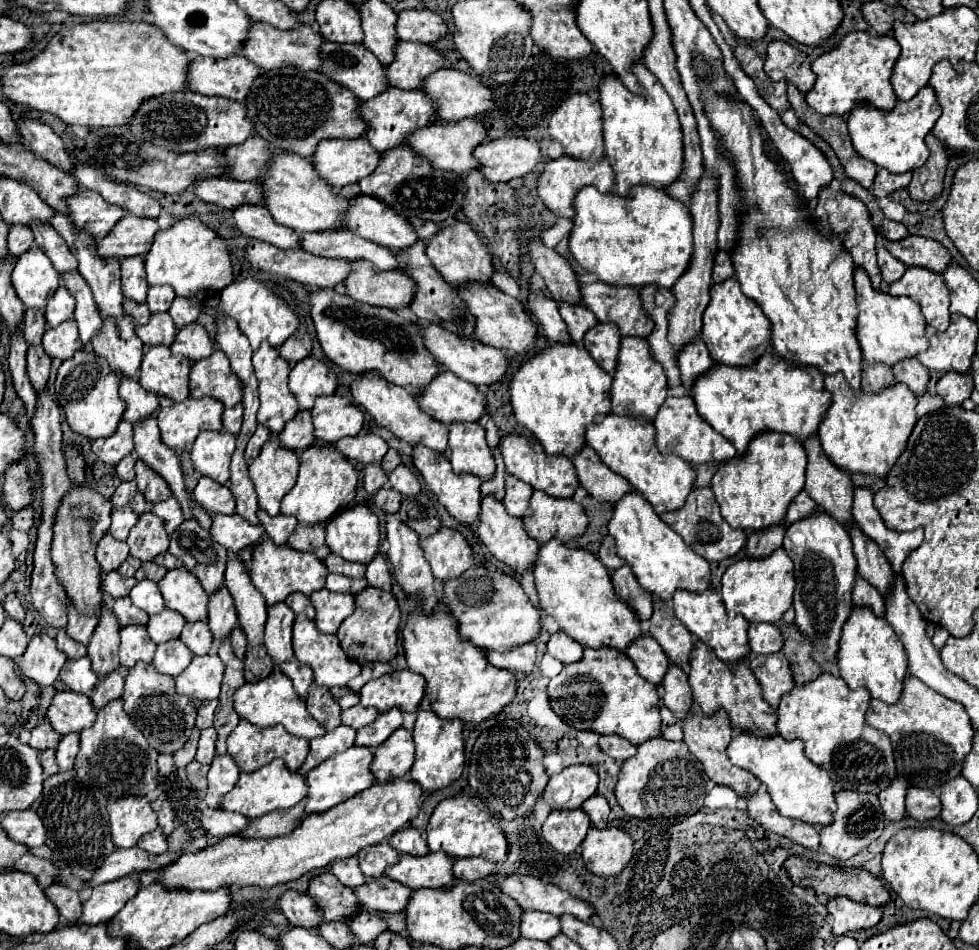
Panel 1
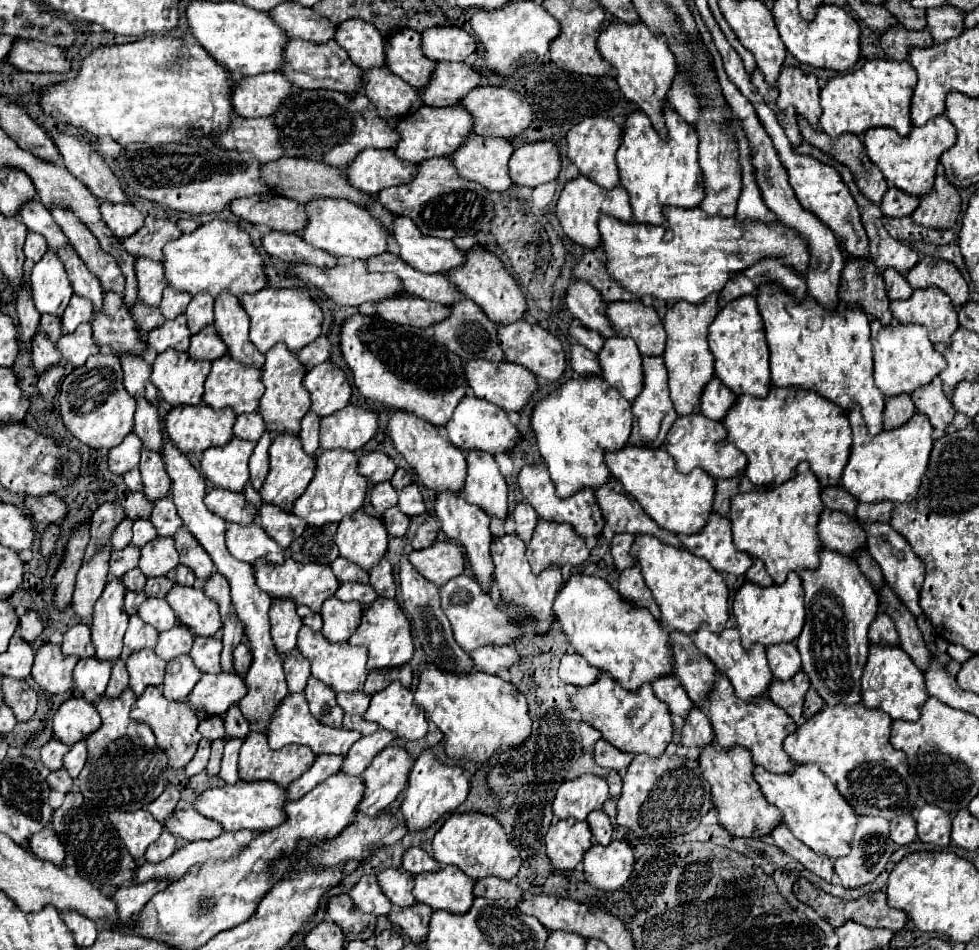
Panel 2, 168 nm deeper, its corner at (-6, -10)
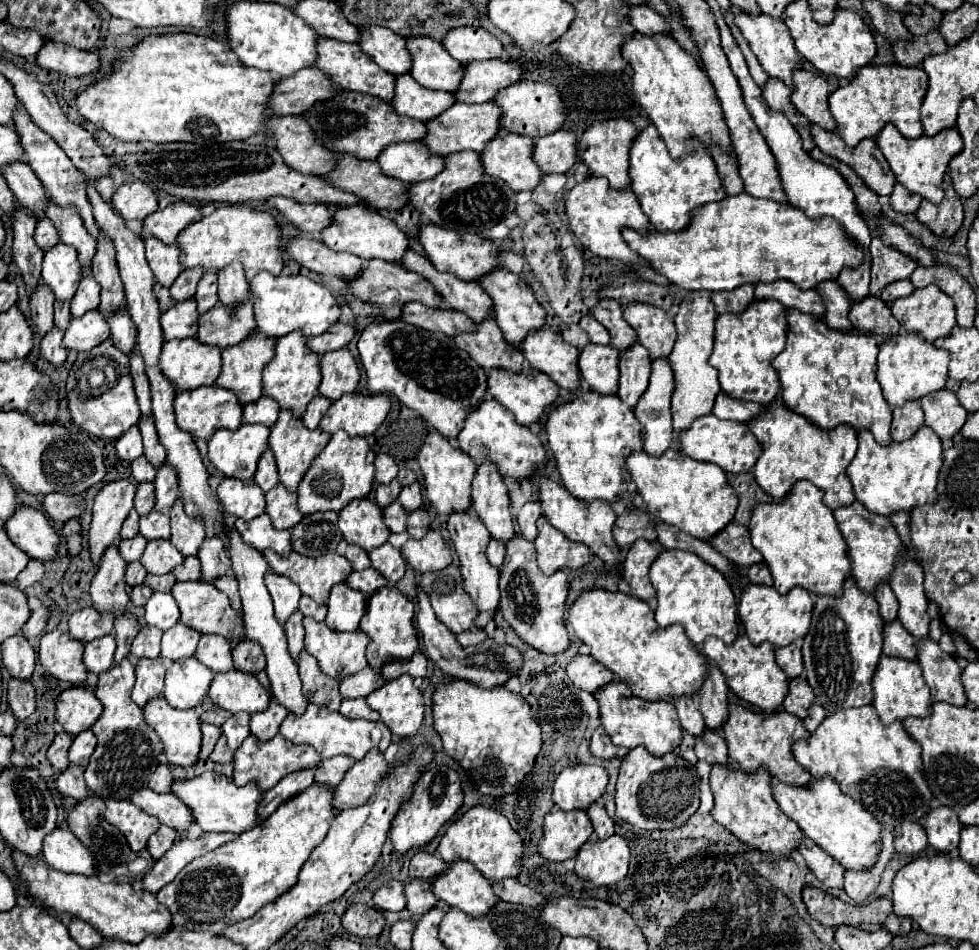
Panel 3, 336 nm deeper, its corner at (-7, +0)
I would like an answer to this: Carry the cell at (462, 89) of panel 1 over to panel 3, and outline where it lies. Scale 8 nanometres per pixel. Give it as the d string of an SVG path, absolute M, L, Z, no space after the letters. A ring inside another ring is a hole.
M519 81L507 89L501 89L495 97L495 105L503 109L501 127L511 133L527 135L527 137L543 137L547 133L555 133L565 125L567 109L561 99L561 93L551 83L535 83L535 81Z

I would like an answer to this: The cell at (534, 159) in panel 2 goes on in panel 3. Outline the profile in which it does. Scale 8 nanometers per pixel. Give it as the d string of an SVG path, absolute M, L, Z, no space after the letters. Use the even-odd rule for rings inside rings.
M561 129L559 133L535 139L533 159L543 173L569 173L577 161L575 133Z

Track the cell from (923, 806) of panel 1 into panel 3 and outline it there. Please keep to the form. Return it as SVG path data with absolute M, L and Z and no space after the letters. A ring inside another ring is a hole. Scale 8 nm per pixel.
M937 807L925 817L925 831L929 837L929 845L939 853L951 853L959 845L961 821L957 813L949 807Z

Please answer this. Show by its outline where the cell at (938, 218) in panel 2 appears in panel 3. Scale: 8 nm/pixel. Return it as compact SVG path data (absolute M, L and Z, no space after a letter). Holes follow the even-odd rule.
M951 183L945 187L945 197L939 205L923 201L917 219L927 225L937 237L953 237L963 225L963 205Z

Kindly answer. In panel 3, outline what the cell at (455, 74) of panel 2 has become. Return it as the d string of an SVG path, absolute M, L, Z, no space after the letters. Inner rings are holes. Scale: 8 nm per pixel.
M473 61L465 65L465 77L461 81L455 99L461 103L487 103L493 101L499 89L523 79L521 65L513 61Z

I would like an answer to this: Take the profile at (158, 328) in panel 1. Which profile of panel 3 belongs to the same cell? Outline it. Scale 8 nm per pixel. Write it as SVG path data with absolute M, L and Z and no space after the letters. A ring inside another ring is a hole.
M193 299L175 303L171 309L167 309L161 315L161 327L165 333L165 341L195 337L197 321L199 321L199 313L197 313L197 305Z

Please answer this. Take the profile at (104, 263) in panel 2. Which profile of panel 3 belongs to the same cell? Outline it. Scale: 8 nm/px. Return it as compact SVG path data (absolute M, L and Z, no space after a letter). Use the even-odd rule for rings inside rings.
M17 109L15 111L15 133L19 133L19 141L23 141L23 149L27 149L27 163L31 165L31 169L35 171L35 175L41 179L45 191L49 193L49 197L59 203L61 207L67 205L75 205L79 209L79 215L83 217L83 223L87 227L87 231L91 233L91 237L97 239L99 235L99 227L93 219L93 211L91 211L91 203L87 199L87 191L85 191L85 175L71 163L71 159L63 153L63 149L47 135L43 133L27 115L25 109Z

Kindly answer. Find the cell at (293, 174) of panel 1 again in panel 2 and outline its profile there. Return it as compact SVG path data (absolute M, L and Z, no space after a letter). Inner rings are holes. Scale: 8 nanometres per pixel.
M314 199L304 205L306 207L306 227L300 237L332 255L348 255L352 259L368 259L372 255L380 255L386 251L386 229L382 229L376 219L356 203L348 199Z

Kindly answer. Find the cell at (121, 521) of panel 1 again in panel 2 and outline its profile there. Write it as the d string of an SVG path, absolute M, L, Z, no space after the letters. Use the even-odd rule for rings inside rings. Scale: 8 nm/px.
M138 519L138 521L134 521L134 537L132 537L132 543L130 545L144 547L156 535L158 533L156 533L156 529L152 527L152 523L148 519Z

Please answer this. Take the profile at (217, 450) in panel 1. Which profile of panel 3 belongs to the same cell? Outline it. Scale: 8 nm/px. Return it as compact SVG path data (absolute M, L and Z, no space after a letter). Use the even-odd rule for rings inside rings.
M243 423L237 431L227 431L219 429L211 439L209 439L209 459L211 463L225 473L225 477L235 477L243 481L251 481L255 471L257 471L257 461L269 447L269 427L265 425L247 425Z

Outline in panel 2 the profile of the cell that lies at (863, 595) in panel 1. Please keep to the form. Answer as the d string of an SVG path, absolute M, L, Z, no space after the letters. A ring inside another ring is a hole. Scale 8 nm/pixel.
M878 613L874 623L870 623L868 637L872 643L882 643L882 645L898 645L898 633L892 623L892 619L886 613Z

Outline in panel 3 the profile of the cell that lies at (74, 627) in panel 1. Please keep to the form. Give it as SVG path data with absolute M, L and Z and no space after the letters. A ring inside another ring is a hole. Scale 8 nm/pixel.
M117 479L107 483L97 495L93 505L93 521L89 529L91 559L99 563L103 551L119 539L119 531L129 511L133 509L137 483L129 479Z

